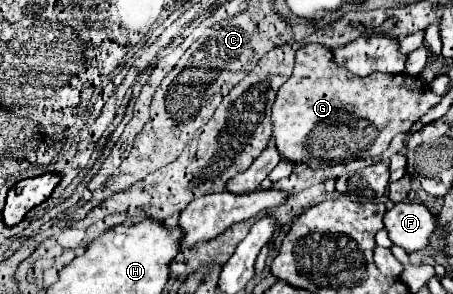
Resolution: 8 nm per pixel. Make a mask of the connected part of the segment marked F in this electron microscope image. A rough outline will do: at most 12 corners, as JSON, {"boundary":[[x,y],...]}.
{"boundary":[[422,203],[384,215],[392,243],[406,253],[428,245],[436,223]]}

